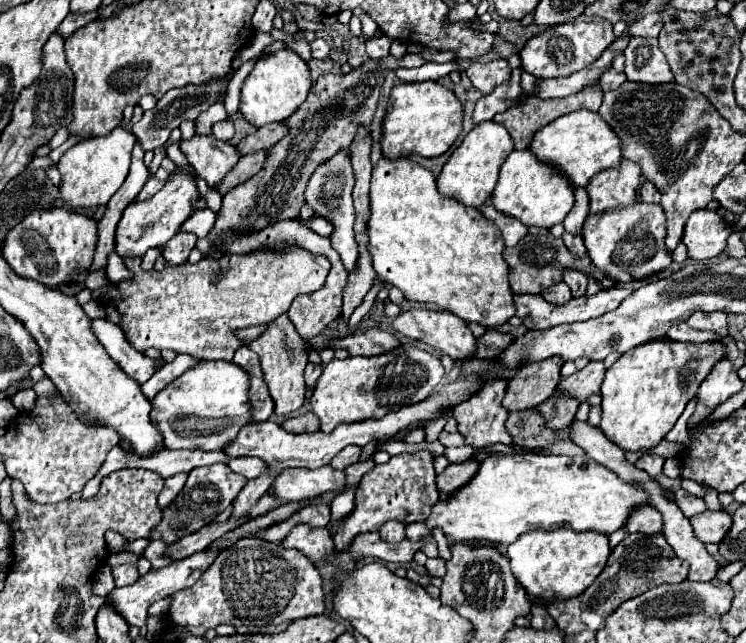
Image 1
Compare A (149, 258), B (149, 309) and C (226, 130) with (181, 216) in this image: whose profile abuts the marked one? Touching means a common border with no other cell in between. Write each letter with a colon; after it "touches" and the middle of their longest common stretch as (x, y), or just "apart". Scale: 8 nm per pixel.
A: touches (151, 247)
B: touches (132, 256)
C: apart

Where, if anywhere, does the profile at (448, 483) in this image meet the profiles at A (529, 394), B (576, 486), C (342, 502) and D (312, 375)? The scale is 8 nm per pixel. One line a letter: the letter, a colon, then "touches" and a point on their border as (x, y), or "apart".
A: apart
B: touches (465, 482)
C: apart
D: apart

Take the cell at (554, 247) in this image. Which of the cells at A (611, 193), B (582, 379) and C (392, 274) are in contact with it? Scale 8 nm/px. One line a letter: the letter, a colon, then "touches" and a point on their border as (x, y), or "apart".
A: apart
B: apart
C: touches (508, 270)

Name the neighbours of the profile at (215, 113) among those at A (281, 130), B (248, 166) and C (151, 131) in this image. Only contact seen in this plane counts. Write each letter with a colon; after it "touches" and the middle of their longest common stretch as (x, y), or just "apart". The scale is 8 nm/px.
A: apart
B: apart
C: touches (210, 106)

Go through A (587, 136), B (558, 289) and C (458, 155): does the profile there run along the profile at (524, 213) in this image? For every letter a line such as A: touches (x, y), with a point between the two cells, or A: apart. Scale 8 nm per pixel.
A: touches (551, 166)
B: apart
C: touches (499, 172)

